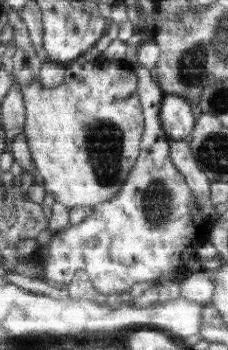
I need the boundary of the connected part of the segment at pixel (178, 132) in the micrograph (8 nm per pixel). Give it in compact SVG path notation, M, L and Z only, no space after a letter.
M167 94L162 118L171 137L177 140L192 138L199 123L190 101L177 94Z

